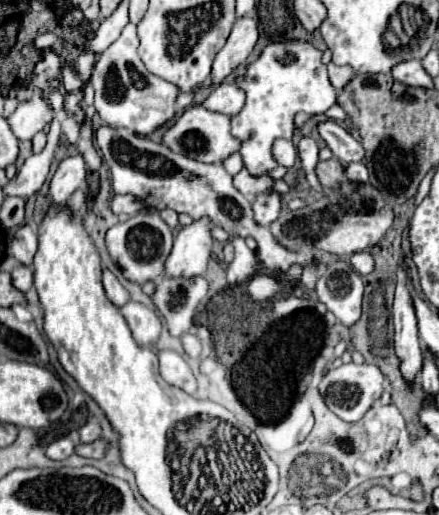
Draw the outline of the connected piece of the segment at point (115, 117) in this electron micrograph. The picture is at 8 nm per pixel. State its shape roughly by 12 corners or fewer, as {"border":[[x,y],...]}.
{"border":[[133,24],[91,84],[111,128],[149,136],[175,118],[179,88],[151,74]]}

